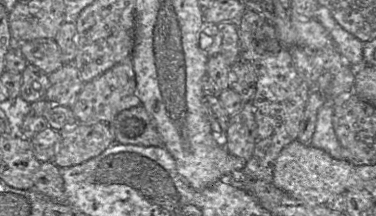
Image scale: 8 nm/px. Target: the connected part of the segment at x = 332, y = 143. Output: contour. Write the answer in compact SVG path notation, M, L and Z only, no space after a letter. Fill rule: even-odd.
M327 101L318 111L316 127L310 145L324 150L335 159L345 160L345 150L339 143L334 130L333 115L333 101Z

